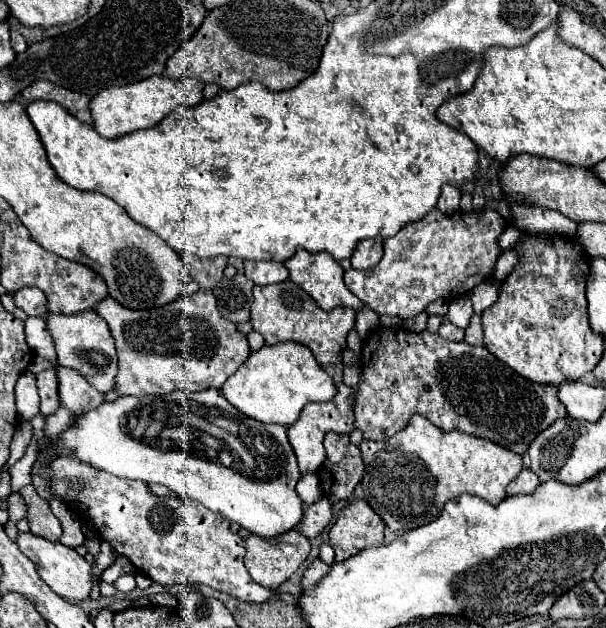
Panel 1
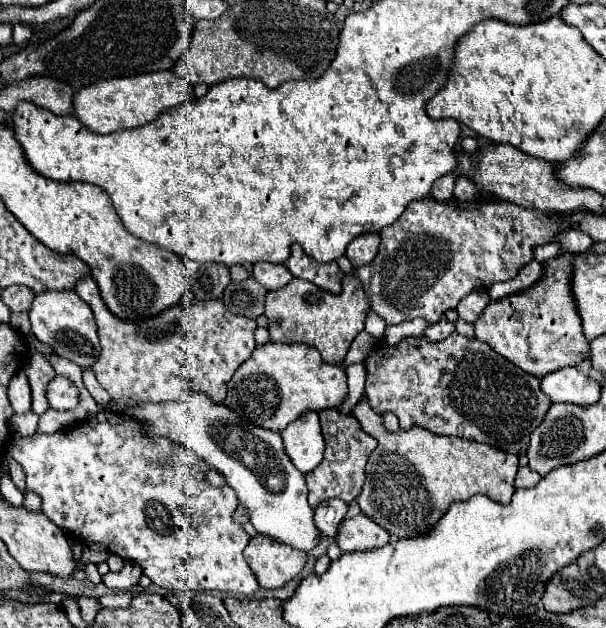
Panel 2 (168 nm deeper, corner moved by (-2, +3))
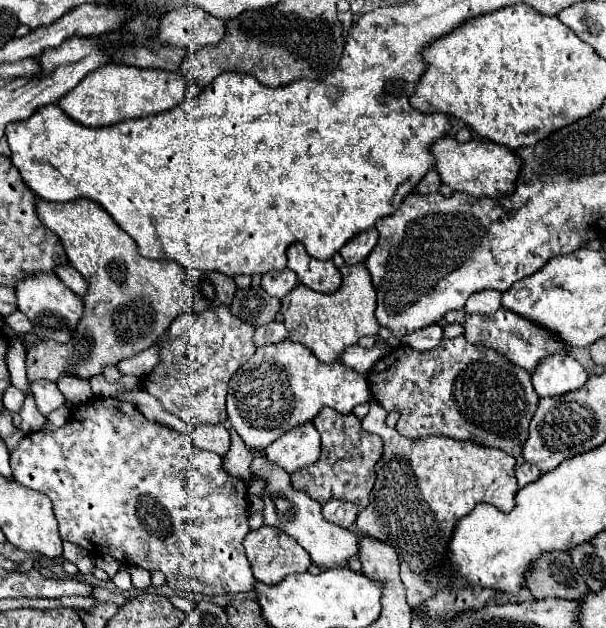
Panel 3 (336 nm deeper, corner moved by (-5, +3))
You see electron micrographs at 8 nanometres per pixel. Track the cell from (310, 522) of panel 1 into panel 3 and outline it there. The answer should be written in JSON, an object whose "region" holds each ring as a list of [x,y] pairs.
{"region":[[[332,498],[322,506],[322,516],[332,524],[338,524],[342,528],[350,528],[352,522],[356,522],[358,506],[352,504],[352,502]]]}

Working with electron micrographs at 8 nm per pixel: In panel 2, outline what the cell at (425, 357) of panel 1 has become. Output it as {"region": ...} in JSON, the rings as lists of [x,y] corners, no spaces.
{"region":[[[451,332],[449,338],[443,342],[431,344],[425,336],[405,338],[397,346],[379,344],[365,360],[367,368],[367,382],[365,394],[369,406],[377,414],[385,414],[387,410],[399,416],[401,428],[409,430],[413,426],[427,428],[433,434],[443,436],[459,436],[475,442],[485,442],[509,454],[525,454],[529,448],[531,432],[541,424],[545,412],[551,406],[551,400],[541,392],[539,378],[523,372],[495,350],[489,344],[477,338],[465,338],[457,332]]]}

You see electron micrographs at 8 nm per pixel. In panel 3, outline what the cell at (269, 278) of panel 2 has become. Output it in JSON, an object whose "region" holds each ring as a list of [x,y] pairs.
{"region":[[[290,268],[272,270],[262,276],[262,288],[276,298],[284,298],[296,284],[298,284],[298,278]]]}

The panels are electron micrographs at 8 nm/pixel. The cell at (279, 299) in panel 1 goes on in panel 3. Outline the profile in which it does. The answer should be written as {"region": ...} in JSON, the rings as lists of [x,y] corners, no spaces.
{"region":[[[360,262],[356,266],[342,266],[342,286],[332,294],[314,292],[304,284],[298,284],[288,296],[282,298],[280,314],[284,318],[284,326],[288,330],[290,342],[300,342],[310,348],[322,362],[332,364],[338,362],[348,346],[358,344],[362,336],[372,334],[376,342],[382,340],[378,333],[378,320],[374,316],[376,310],[376,292],[370,280],[368,268]]]}

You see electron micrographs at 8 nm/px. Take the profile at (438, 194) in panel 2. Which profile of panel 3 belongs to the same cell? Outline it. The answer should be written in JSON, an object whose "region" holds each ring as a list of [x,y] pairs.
{"region":[[[432,168],[432,170],[422,178],[422,182],[418,184],[418,192],[420,192],[420,194],[426,194],[426,192],[438,192],[440,186],[442,186],[440,174],[438,174],[438,170]]]}

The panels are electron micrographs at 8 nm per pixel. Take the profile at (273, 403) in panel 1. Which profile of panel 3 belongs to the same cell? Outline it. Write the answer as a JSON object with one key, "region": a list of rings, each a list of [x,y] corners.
{"region":[[[284,340],[278,344],[268,344],[256,350],[256,354],[236,370],[236,374],[230,380],[230,390],[226,396],[226,408],[228,408],[228,420],[232,428],[240,434],[244,444],[250,450],[264,450],[268,444],[272,444],[276,438],[280,438],[290,428],[312,420],[324,406],[330,406],[342,414],[350,414],[356,404],[368,402],[372,398],[368,380],[364,374],[358,374],[350,366],[342,362],[324,364],[320,362],[308,348],[302,344]]]}

